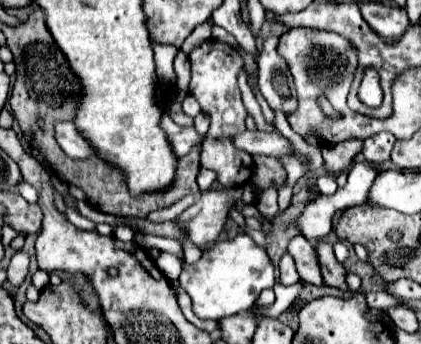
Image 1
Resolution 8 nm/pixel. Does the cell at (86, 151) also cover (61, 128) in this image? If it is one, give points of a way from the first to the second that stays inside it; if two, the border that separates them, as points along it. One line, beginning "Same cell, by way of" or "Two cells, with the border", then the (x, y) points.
Same cell, by way of (74, 138)

